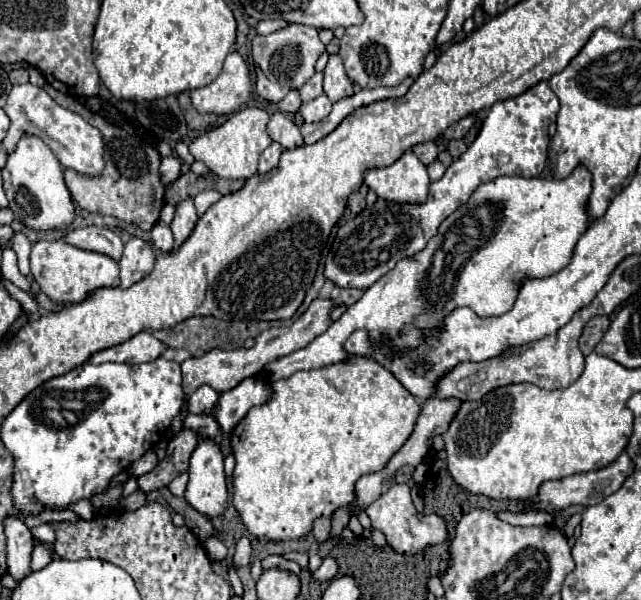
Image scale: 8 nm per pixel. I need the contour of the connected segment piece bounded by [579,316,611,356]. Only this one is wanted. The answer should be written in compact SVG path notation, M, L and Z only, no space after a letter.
M593 316L593 318L585 324L583 334L581 334L581 338L579 338L579 348L581 348L581 352L583 352L585 356L595 350L595 346L601 342L603 334L607 332L609 324L611 324L611 320L609 320L607 316Z

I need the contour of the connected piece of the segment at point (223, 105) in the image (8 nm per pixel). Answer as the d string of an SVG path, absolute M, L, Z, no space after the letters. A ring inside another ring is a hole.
M231 52L225 58L221 74L211 84L191 90L191 102L201 114L233 114L247 102L249 94L249 68L237 52Z

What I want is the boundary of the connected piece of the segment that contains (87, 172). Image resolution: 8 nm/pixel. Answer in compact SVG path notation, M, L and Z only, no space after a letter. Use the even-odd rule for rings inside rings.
M21 84L13 86L7 106L5 106L7 116L11 118L11 128L7 136L1 142L1 148L11 154L19 142L21 136L37 136L41 138L57 156L63 168L71 168L83 176L99 176L105 168L103 160L103 136L97 128L93 128L89 122L85 122L79 114L59 106L43 88L33 86L33 84Z

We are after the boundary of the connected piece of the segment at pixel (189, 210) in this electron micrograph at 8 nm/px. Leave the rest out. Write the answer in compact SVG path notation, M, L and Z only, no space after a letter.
M191 198L177 204L177 214L175 214L173 222L171 222L171 230L173 230L173 236L175 236L173 250L177 250L191 236L197 220L199 220L199 216L195 212L195 206L193 206Z

